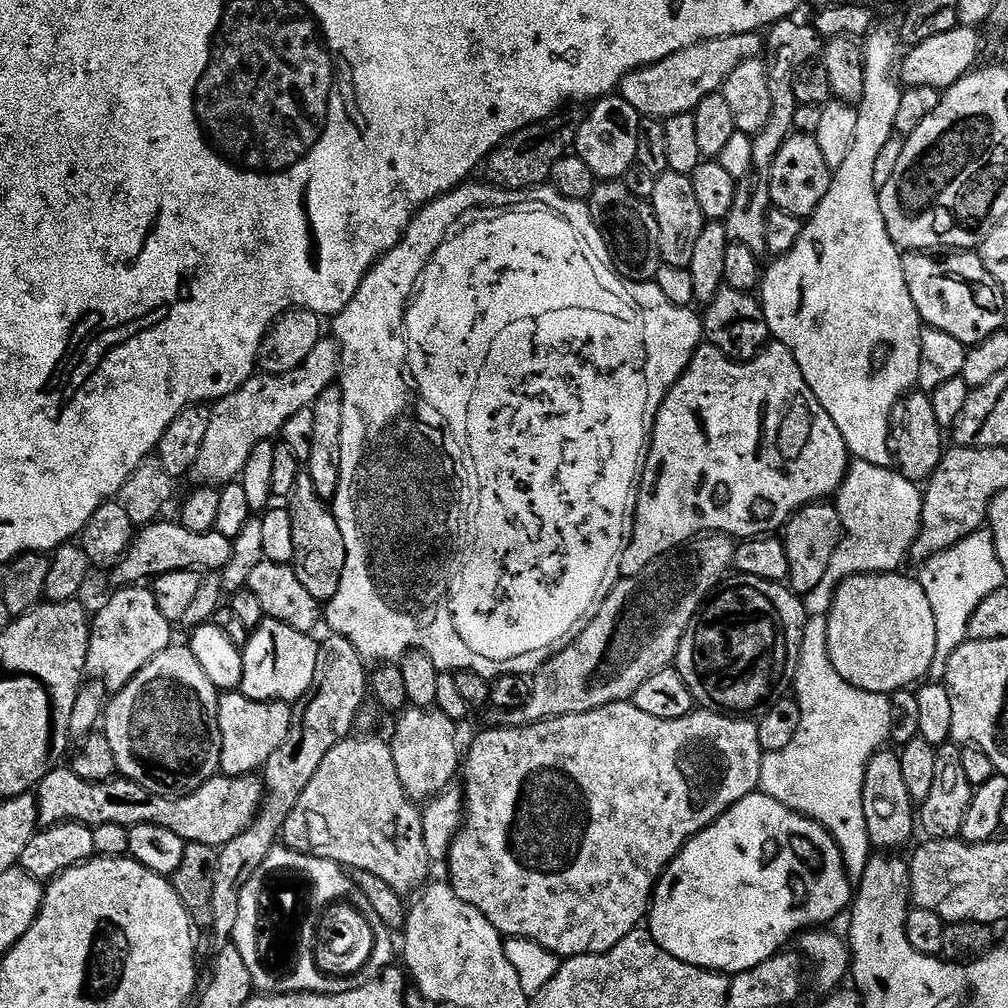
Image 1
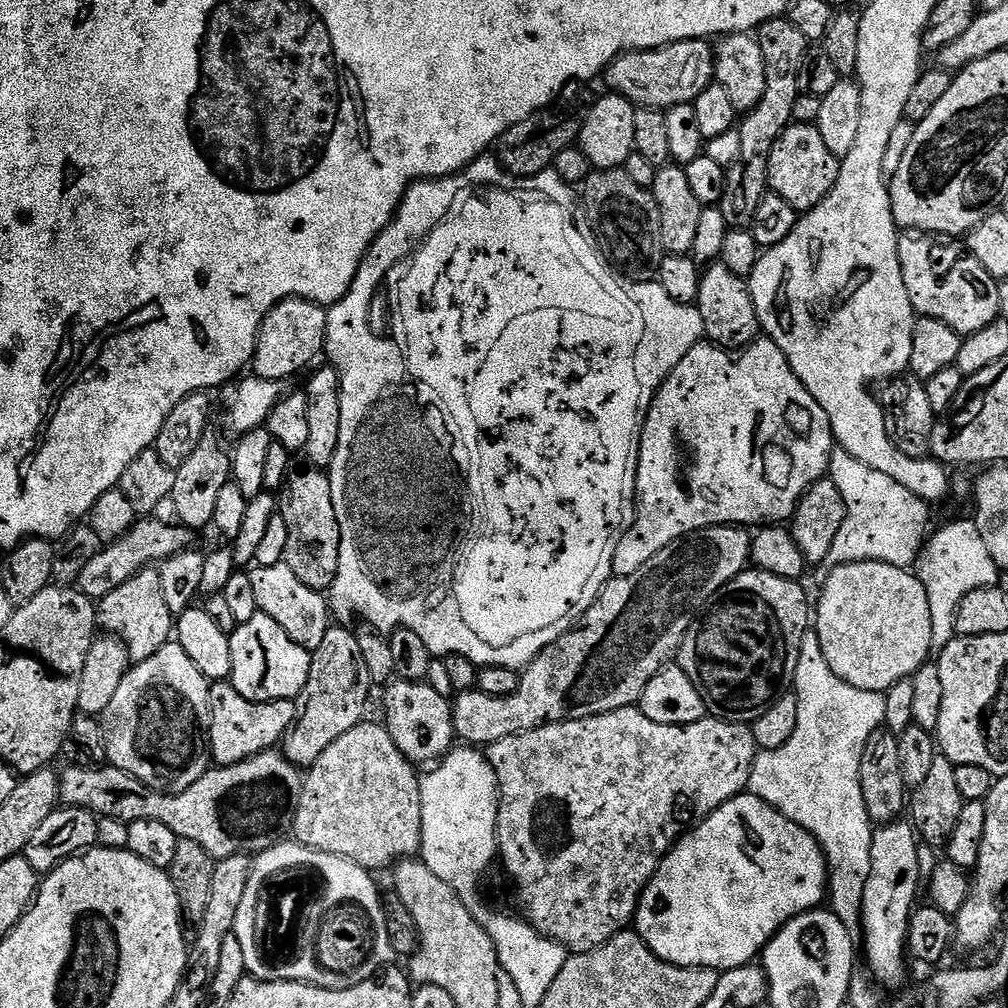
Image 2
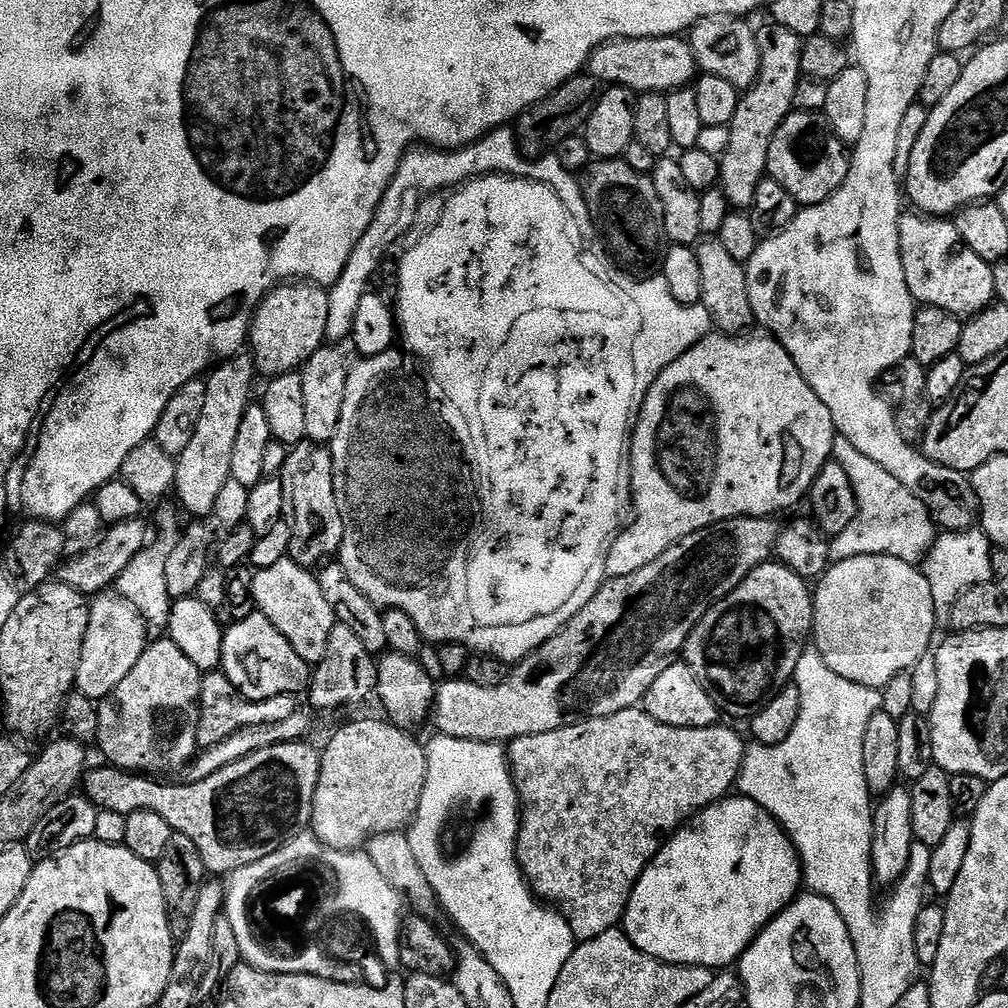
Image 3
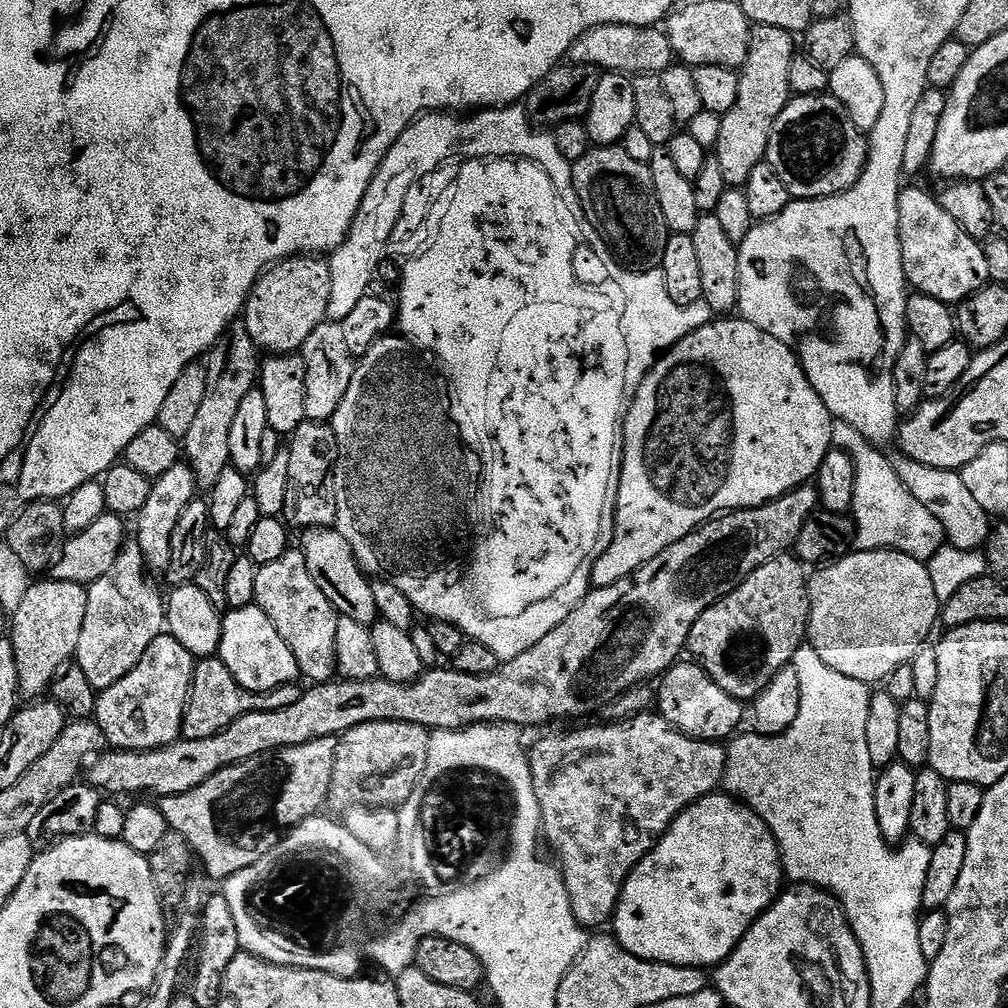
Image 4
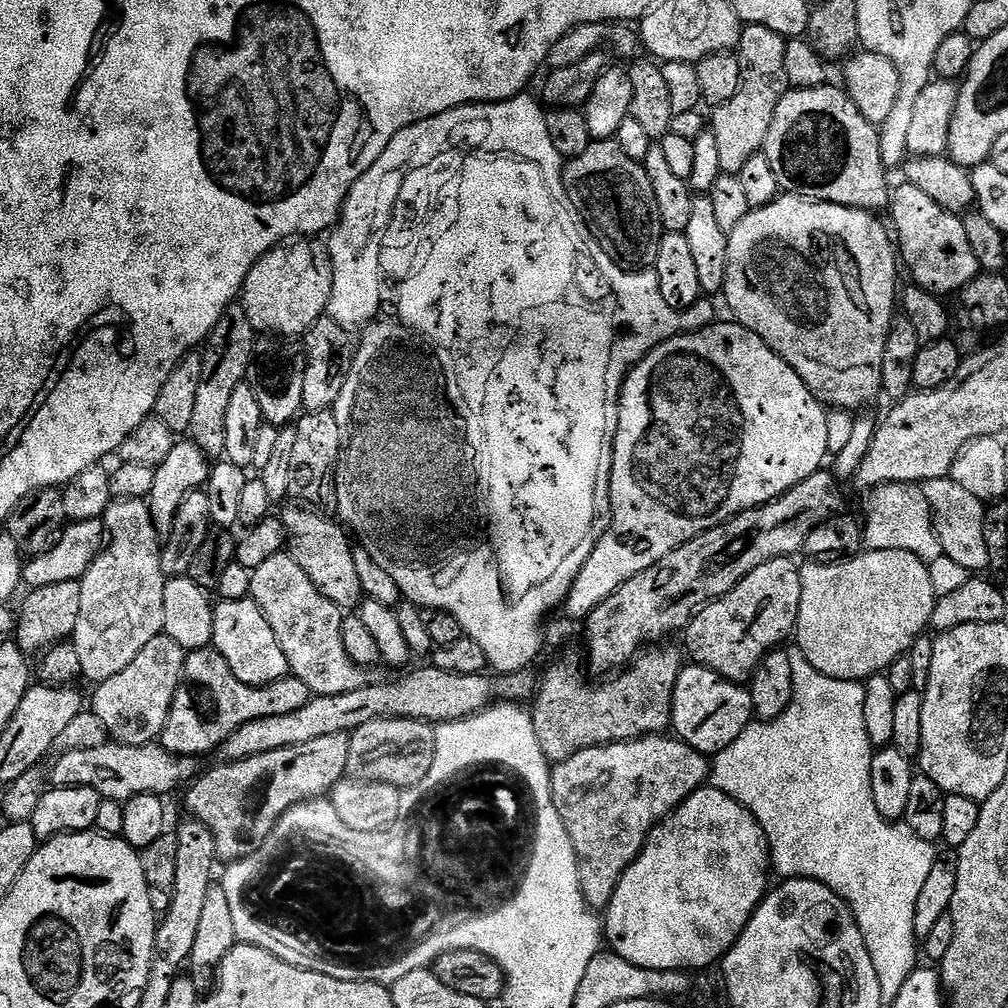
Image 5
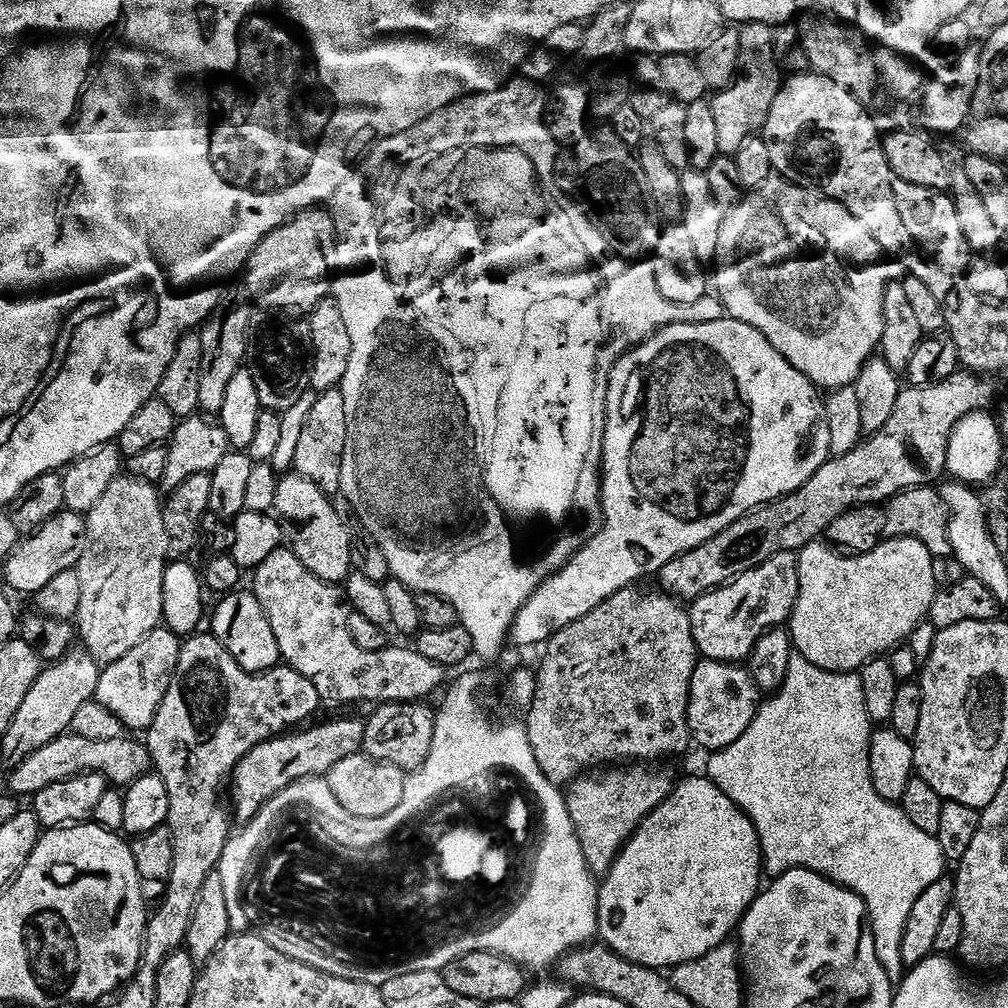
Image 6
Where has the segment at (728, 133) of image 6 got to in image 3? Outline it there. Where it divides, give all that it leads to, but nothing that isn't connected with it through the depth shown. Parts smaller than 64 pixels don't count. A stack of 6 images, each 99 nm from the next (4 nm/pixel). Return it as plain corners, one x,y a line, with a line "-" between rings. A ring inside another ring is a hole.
765,22
756,28
756,41
760,47
758,78
741,95
738,110
734,110
734,118
728,123
730,144
720,157
719,187
723,188
724,197
732,210
751,209
758,182
768,176
770,142
774,142
778,126
782,126
784,119
794,111
794,90
798,90
798,82
802,78
800,67
804,40
794,34
794,30

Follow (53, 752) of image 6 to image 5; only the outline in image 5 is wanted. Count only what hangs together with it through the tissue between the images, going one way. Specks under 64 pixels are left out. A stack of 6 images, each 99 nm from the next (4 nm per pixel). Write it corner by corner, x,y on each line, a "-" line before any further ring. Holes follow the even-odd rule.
109,742
93,748
75,748
61,752
51,761
52,769
47,769
46,780
54,788
89,788
98,790
101,798
121,802
138,794
154,794
167,797
167,792
175,790
179,784
187,785
198,775
197,759
192,756
175,756
166,751
163,744
117,744

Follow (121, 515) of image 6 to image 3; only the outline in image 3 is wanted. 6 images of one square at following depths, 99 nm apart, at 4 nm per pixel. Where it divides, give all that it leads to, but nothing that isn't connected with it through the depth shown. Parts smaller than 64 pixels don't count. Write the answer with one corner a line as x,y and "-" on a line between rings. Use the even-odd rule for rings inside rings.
116,590
100,593
90,604
90,626
86,626
86,638
82,642
82,662
78,662
75,691
97,702
105,700
118,682
138,666
138,658
142,658
149,643
147,623
128,599

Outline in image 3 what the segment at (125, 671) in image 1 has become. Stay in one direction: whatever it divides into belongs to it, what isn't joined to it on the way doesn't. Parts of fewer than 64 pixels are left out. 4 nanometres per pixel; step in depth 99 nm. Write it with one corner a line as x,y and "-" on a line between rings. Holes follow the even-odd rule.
161,503
157,507
161,508
156,512
154,535
141,552
134,554
130,566
126,566
126,570
122,570
122,574
116,579
114,585
120,595
128,599
130,606
134,606
134,610
138,610
138,614
142,614
148,631
152,634
160,634
167,629
174,603
172,596
166,590
166,558
170,558
170,554
174,554
174,546
178,546
182,535
182,527
180,528
180,520
176,517
177,505
168,503

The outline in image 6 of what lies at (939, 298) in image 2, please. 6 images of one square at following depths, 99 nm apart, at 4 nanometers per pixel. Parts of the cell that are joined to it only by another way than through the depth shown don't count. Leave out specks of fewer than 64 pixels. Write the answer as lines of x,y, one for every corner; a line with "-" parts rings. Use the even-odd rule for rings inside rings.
893,179
892,185
894,186
894,202
898,202
898,214
906,226
906,230
910,230
910,238
913,242
917,245
921,244
925,248
923,251
935,263
939,264
944,271
957,274
963,273
973,263
974,253
971,246
966,242
966,237
962,234
962,229
958,222
958,210
954,210
954,202
951,195
948,192
930,190
926,186
913,186
911,182
902,182
898,179

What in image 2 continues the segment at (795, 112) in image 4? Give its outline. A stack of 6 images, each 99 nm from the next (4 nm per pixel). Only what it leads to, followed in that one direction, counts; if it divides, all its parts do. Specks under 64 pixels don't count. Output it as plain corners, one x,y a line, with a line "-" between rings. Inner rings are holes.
791,123
788,129
774,142
774,150
770,150
768,159
768,187
775,195
786,198
797,213
809,212
816,208
834,190
834,182
838,182
841,157
834,155
830,146
817,130
815,124

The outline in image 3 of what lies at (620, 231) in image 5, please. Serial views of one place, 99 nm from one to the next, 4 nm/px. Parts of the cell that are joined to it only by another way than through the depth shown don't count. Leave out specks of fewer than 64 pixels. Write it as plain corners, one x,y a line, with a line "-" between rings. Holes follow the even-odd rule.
624,158
596,160
584,169
582,187
591,223
596,223
617,262
636,278
659,273
664,267
666,237
662,202
651,175
634,170

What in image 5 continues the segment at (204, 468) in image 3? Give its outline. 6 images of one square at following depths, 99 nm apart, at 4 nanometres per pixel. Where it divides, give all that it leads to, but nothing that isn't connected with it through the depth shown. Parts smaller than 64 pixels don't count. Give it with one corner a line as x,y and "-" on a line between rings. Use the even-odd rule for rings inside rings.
239,302
231,304
218,318
214,330
202,345
202,386
198,386
194,405
194,415
190,421
187,435
210,458
224,456
226,450
226,410
230,406
230,397
237,386
248,378
248,367
252,361
252,351
256,345
258,333
250,326
246,310

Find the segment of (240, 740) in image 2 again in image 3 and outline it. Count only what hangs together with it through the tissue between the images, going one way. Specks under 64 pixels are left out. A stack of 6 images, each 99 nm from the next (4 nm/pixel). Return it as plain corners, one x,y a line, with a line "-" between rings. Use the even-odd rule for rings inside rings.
213,670
200,681
200,717
198,718
197,745
207,746
222,742
222,738
230,738
243,728
262,726
270,722
282,722
282,718
290,718
298,707
295,695
279,696
269,700
245,700
239,690
230,682
223,671

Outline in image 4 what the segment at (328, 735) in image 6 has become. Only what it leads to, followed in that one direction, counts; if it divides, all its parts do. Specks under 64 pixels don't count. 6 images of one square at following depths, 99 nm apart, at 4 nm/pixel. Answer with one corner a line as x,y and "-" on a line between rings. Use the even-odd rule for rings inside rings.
327,736
314,742
306,742
302,746
267,752
241,764
224,768
218,774
206,778
202,786
186,790
186,794
159,797
158,807
162,810
162,818
166,818
171,831
186,838
199,863
200,860
204,863
205,874
212,880
225,882
240,870
261,860
264,854
270,854
270,850
282,839
282,834
300,825
308,816
317,815
322,809
320,807
329,803
337,743
337,737

